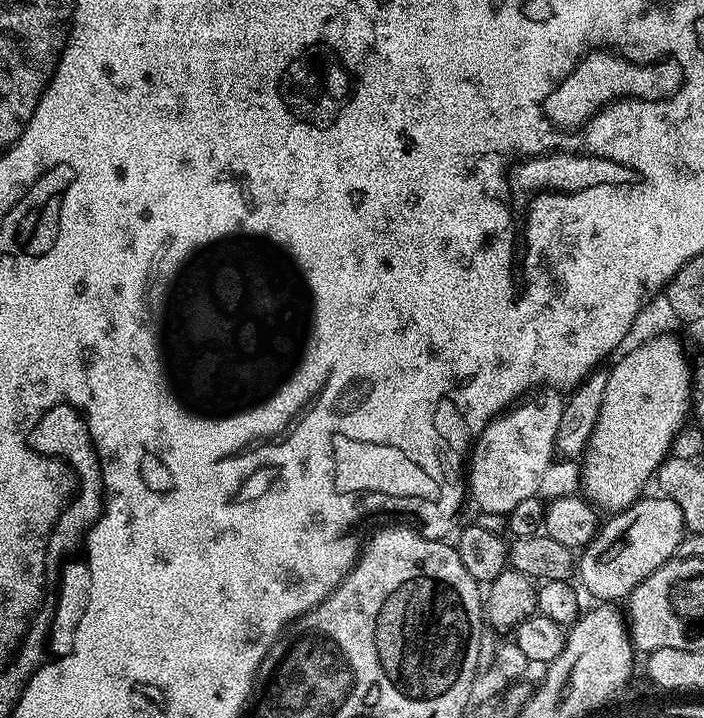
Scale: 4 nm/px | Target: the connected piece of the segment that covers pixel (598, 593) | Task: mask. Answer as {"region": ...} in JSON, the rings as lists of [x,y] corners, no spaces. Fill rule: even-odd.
{"region":[[[663,494],[655,495],[645,495],[623,512],[609,515],[601,523],[596,537],[579,553],[578,580],[580,576],[585,590],[593,596],[593,601],[623,601],[632,593],[634,586],[638,586],[638,582],[650,578],[658,566],[665,564],[686,539],[678,502]]]}

